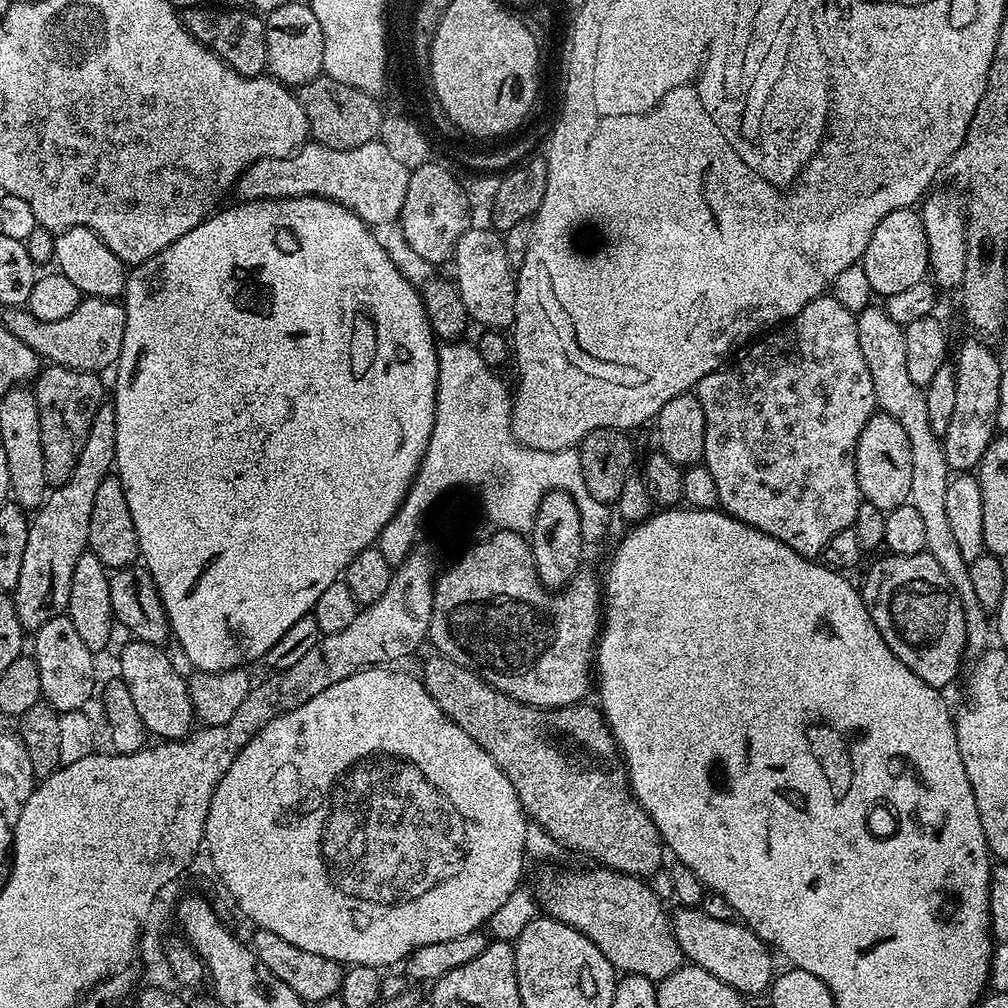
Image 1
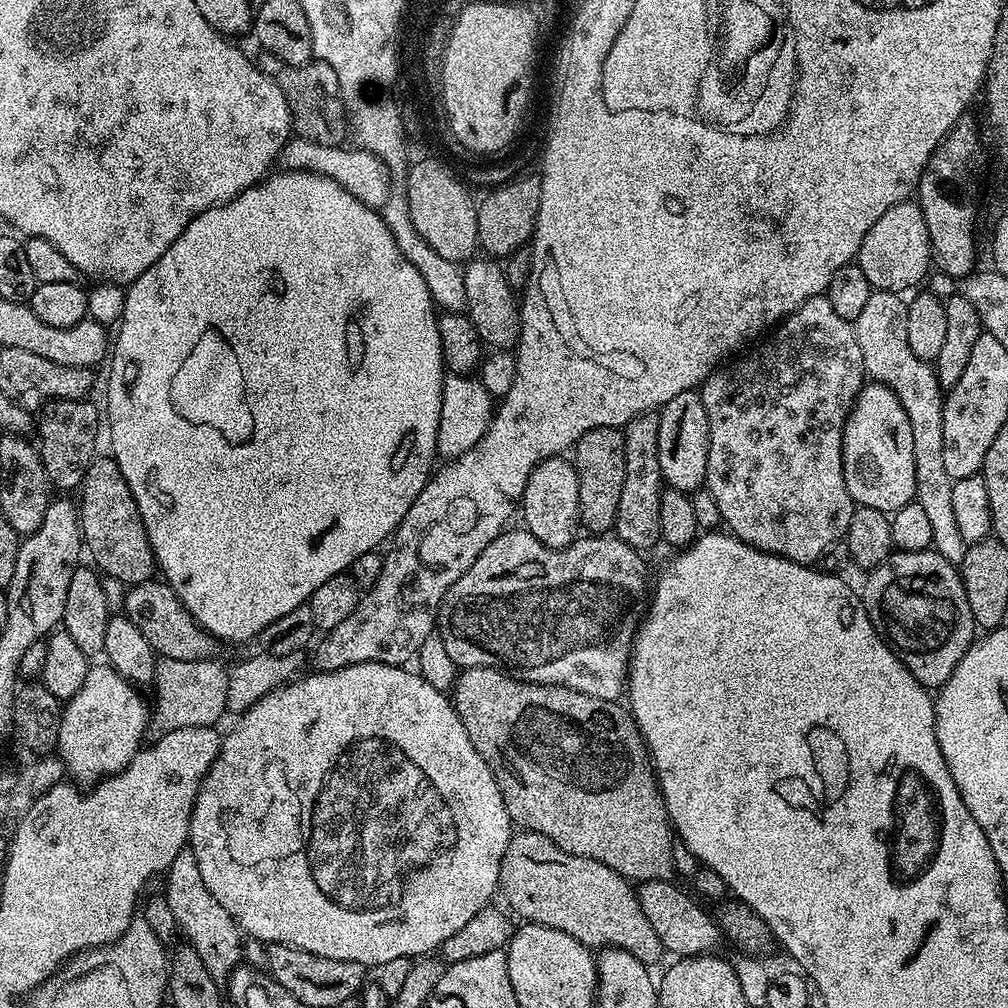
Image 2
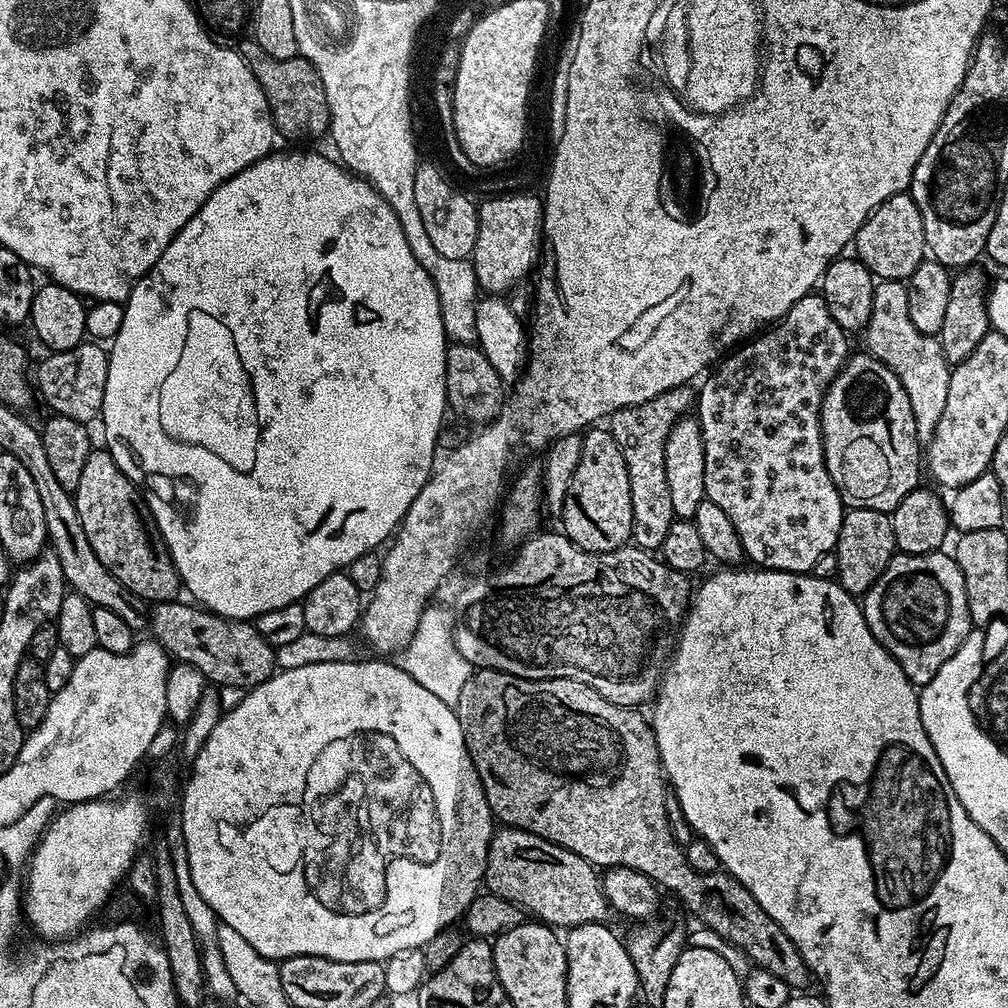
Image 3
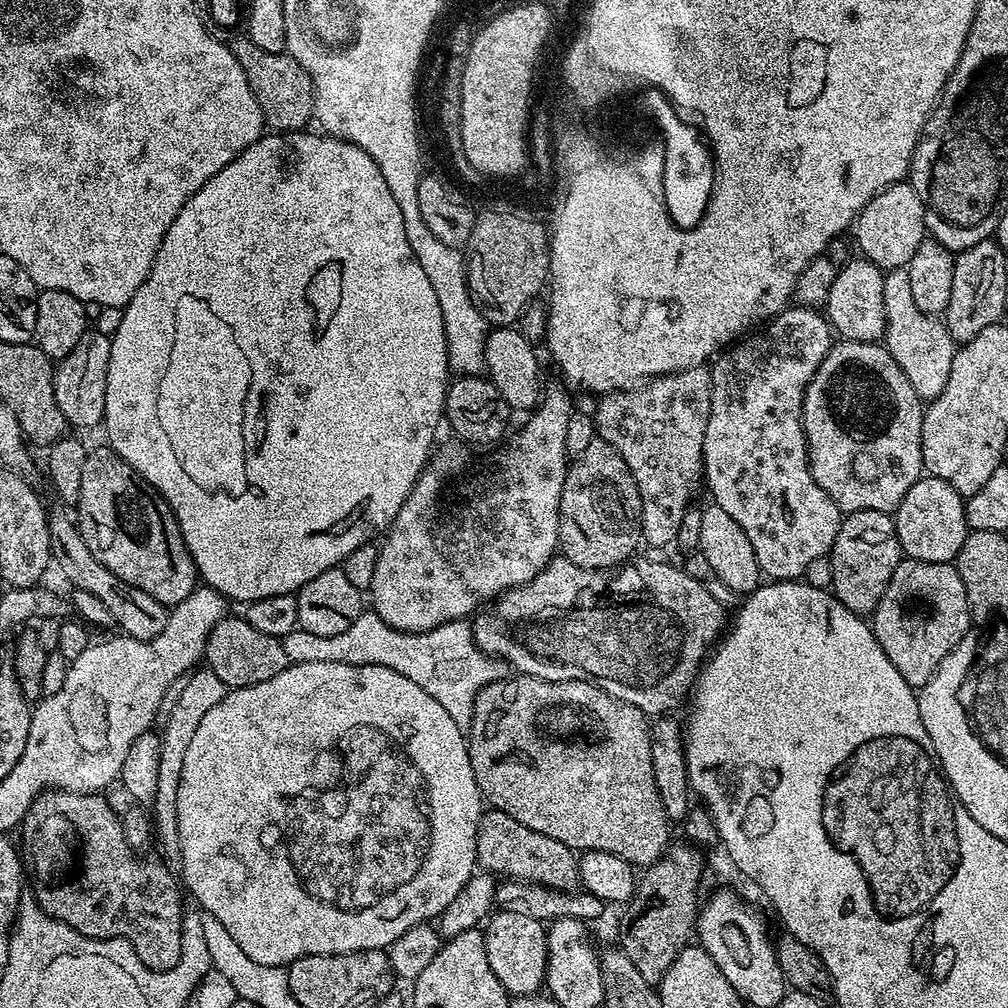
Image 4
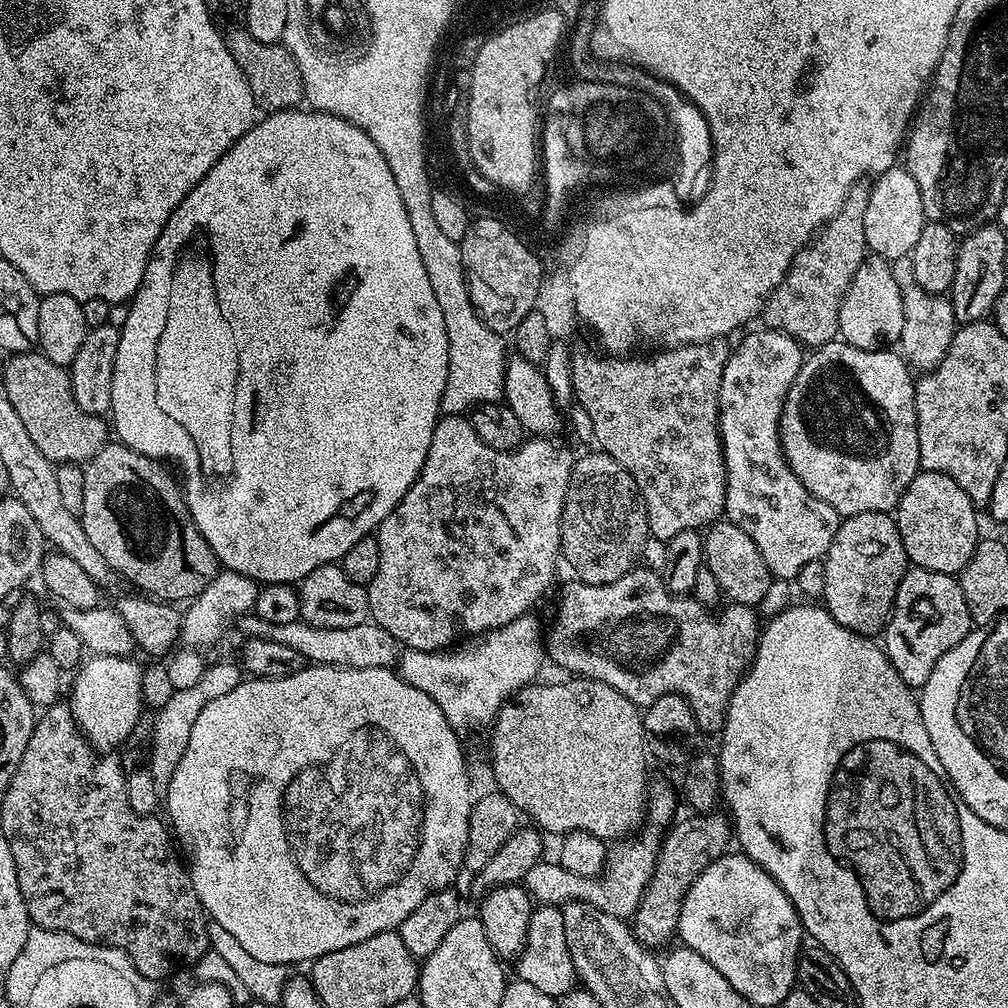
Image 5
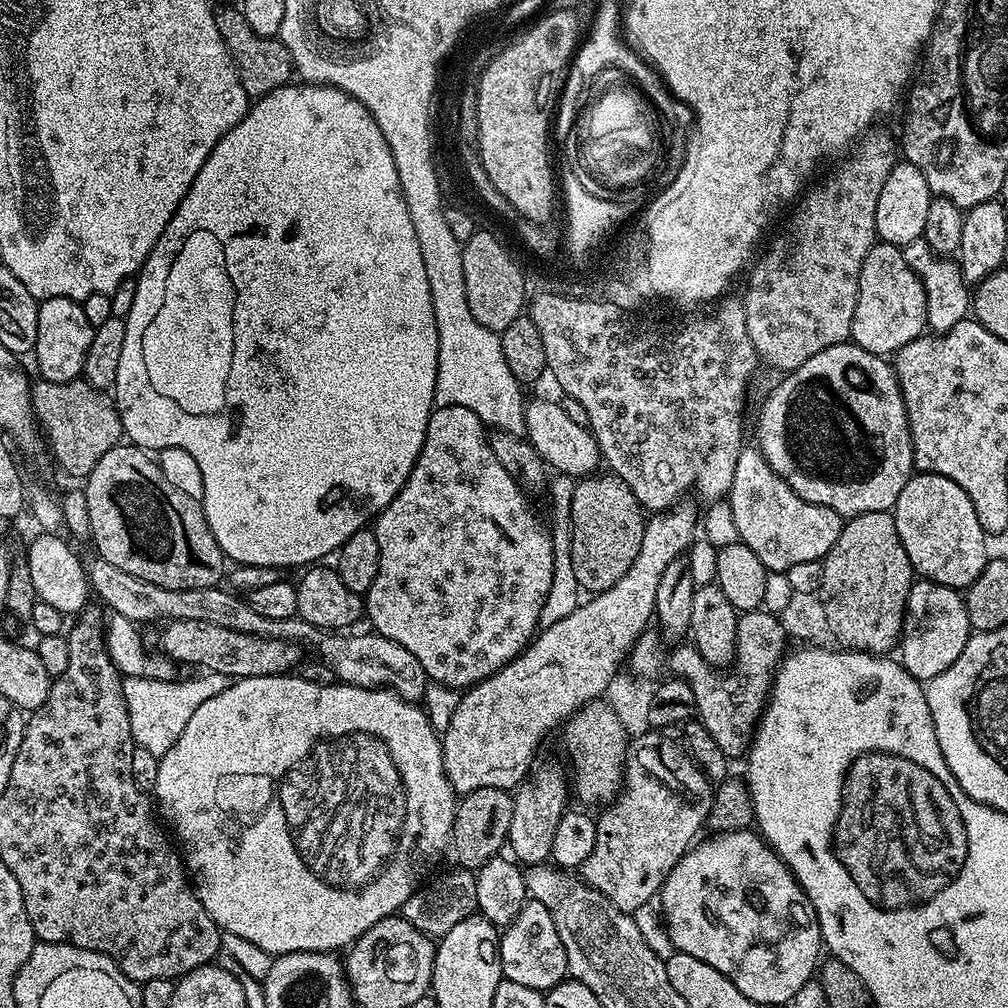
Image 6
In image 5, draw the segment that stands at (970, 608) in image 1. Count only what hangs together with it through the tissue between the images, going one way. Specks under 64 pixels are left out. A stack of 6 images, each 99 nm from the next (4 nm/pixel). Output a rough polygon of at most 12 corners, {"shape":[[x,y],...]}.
{"shape":[[911,255],[891,261],[902,290],[899,351],[931,370],[950,350],[958,321],[947,295],[914,278]]}

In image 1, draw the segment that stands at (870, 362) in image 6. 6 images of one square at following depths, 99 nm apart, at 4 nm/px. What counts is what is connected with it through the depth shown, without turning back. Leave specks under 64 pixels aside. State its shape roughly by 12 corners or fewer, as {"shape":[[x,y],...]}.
{"shape":[[877,411],[856,447],[861,497],[909,503],[910,438]]}

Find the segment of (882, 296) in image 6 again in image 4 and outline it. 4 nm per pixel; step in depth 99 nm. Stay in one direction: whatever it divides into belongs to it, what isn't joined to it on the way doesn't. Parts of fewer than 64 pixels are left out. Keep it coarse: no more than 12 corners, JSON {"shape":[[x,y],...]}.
{"shape":[[839,265],[826,315],[837,337],[880,342],[884,272]]}

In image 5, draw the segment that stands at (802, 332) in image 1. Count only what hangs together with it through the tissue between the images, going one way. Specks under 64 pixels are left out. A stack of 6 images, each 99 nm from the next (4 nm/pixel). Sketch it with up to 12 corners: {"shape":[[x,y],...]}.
{"shape":[[767,326],[722,370],[724,516],[775,579],[842,517],[780,449],[805,349]]}

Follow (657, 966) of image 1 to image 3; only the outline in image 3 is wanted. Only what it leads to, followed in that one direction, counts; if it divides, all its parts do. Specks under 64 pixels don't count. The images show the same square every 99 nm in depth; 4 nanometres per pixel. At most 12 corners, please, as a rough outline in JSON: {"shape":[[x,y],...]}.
{"shape":[[500,826],[483,887],[556,930],[609,919],[601,873]]}

